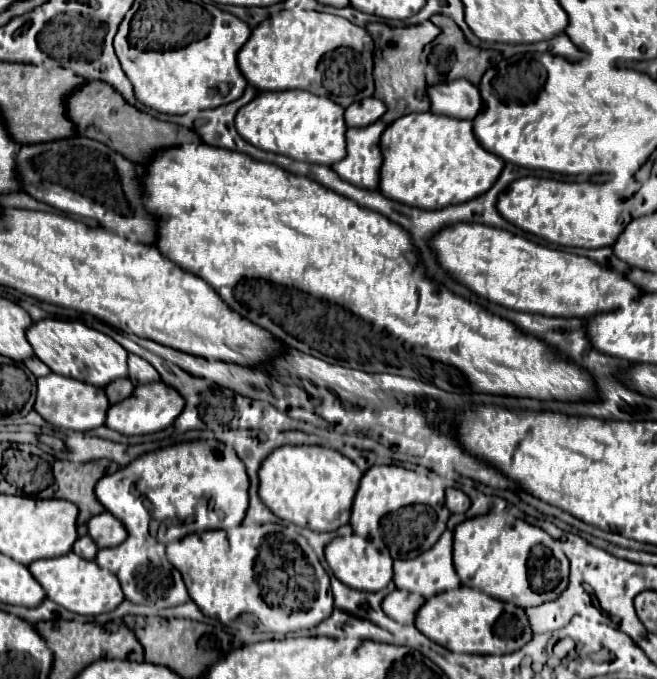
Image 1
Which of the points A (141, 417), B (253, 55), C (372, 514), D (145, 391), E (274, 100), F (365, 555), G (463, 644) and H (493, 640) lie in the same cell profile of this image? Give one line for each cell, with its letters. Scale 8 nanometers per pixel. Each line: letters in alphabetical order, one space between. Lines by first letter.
A D
B
C
E
F
G H

